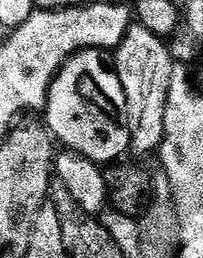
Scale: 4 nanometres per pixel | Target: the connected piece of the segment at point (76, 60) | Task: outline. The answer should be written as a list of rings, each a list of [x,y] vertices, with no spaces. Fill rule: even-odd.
[[[80,50],[70,58],[57,74],[56,80],[49,89],[49,101],[43,111],[47,129],[58,143],[61,142],[66,151],[81,154],[98,164],[113,164],[130,153],[129,130],[127,120],[127,101],[123,92],[123,84],[119,84],[119,76],[113,69],[112,57],[103,50]]]

